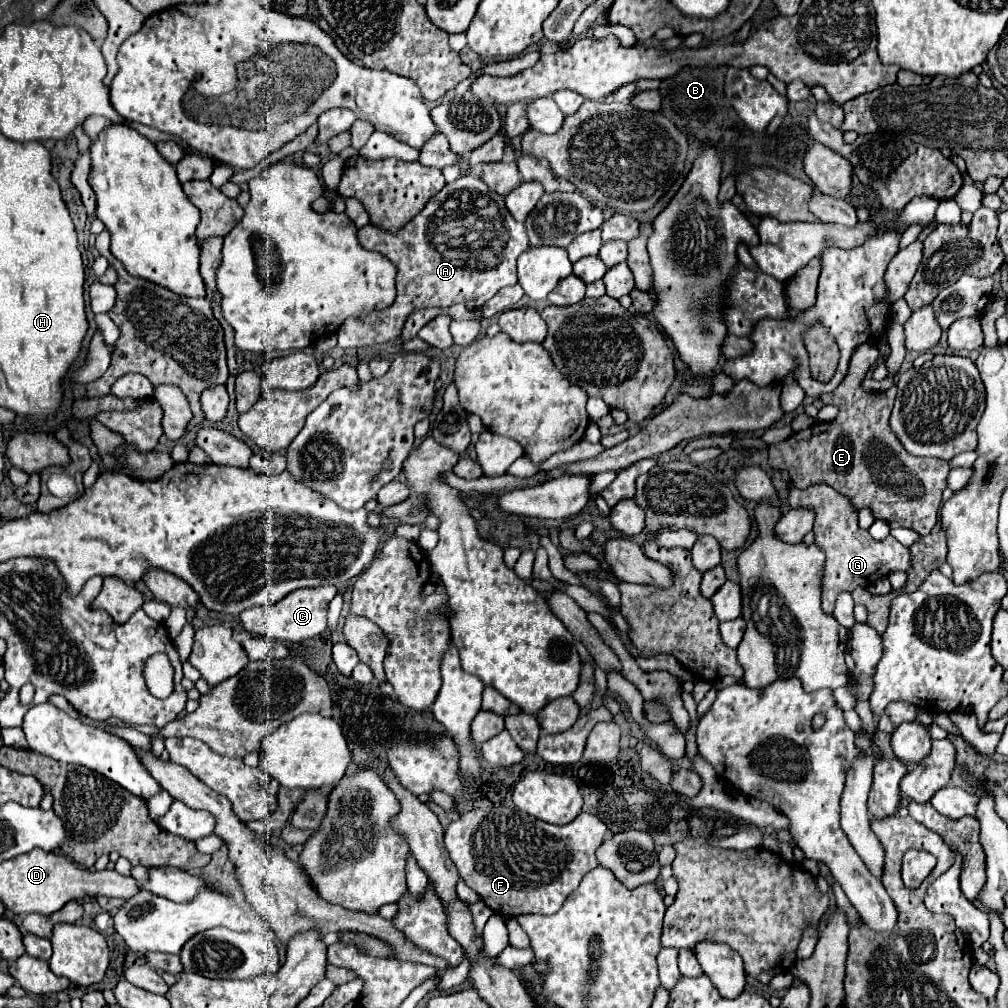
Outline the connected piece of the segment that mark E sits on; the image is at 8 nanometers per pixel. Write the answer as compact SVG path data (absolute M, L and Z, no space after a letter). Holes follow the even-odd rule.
M861 344L851 356L849 372L841 386L837 386L829 394L821 394L825 404L839 406L839 414L833 422L817 422L807 430L795 432L787 440L769 446L769 466L775 470L787 470L793 486L807 488L811 484L825 482L837 492L851 498L855 508L871 506L875 518L883 518L891 524L891 528L911 528L921 536L929 534L937 524L937 512L941 506L941 492L945 490L945 480L949 472L949 464L939 458L919 458L905 452L899 444L897 436L889 428L889 414L893 408L893 400L897 388L891 386L885 392L865 392L861 390L862 377L876 363L879 351L875 344ZM879 446L881 450L873 450L875 458L869 456L869 448ZM889 454L893 456L893 474L873 472L873 466L889 464Z

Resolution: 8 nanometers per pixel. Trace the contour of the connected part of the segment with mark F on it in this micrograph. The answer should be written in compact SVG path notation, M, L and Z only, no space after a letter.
M477 808L461 814L445 830L445 848L465 884L501 916L555 914L577 890L583 876L597 866L595 850L607 826L593 814L581 812L573 822L555 826L517 808Z

